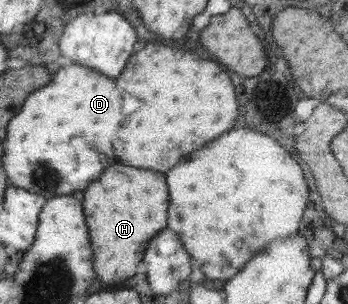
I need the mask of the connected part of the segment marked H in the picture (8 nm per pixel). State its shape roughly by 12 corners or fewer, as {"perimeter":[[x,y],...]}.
{"perimeter":[[112,165],[82,207],[96,281],[134,275],[166,227],[164,177]]}

